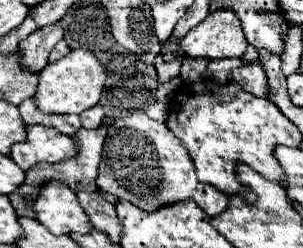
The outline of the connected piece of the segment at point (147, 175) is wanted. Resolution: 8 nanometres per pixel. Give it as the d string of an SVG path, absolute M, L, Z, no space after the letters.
M132 111L128 117L116 119L110 125L96 185L98 189L126 199L144 211L192 199L204 209L204 213L214 217L228 205L228 195L220 193L214 185L198 181L192 159L182 141L164 123L150 119L144 111Z

